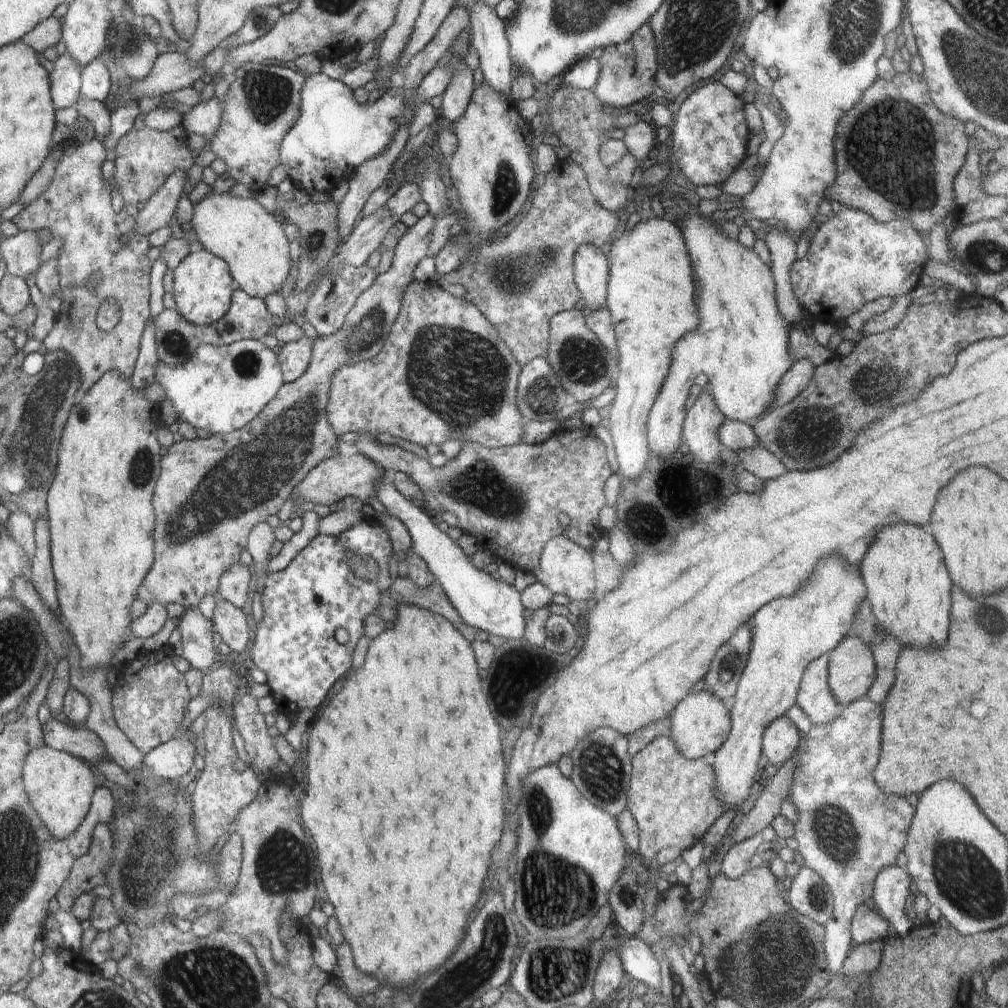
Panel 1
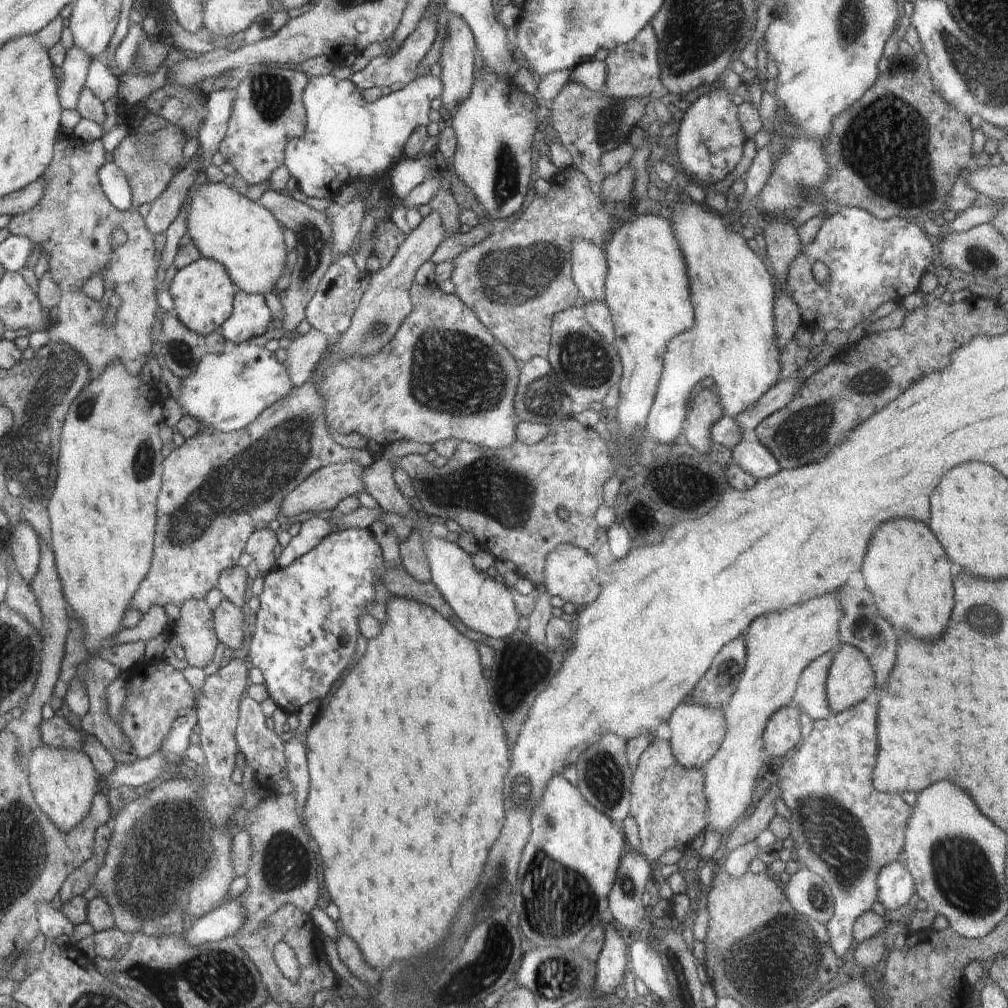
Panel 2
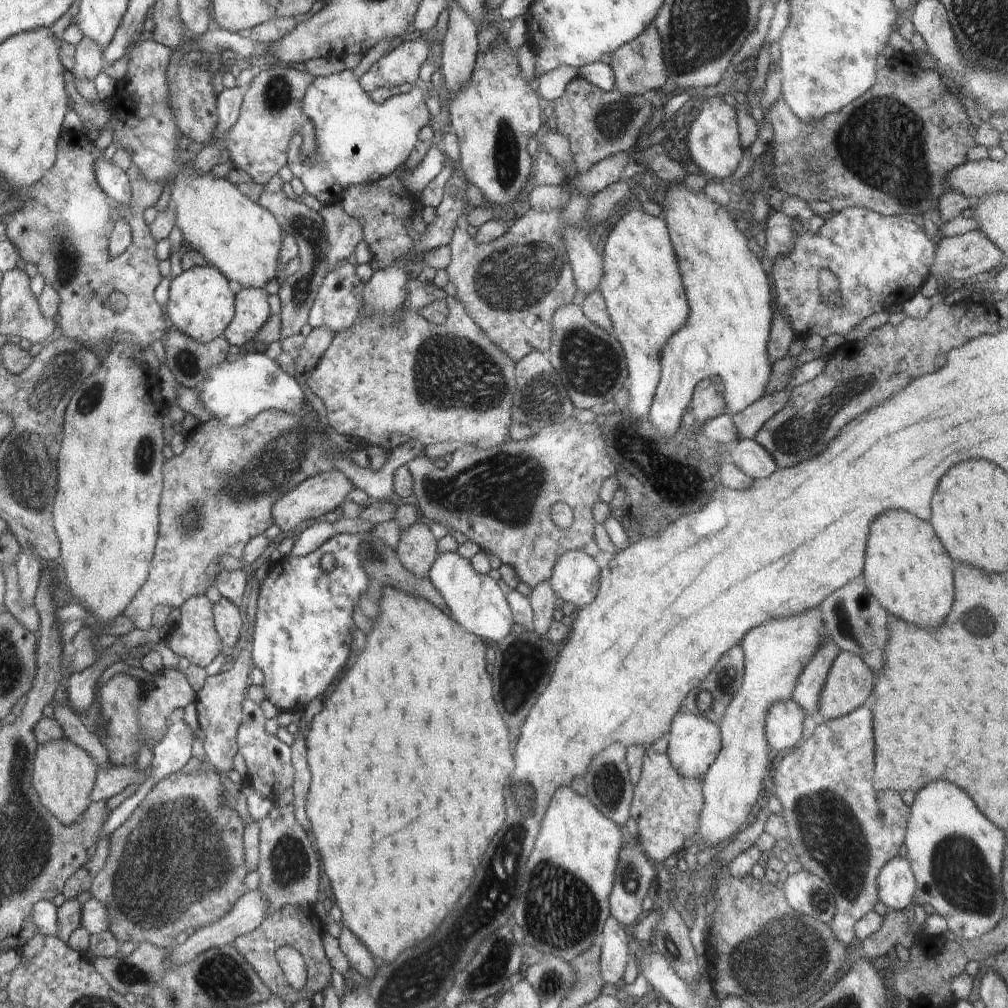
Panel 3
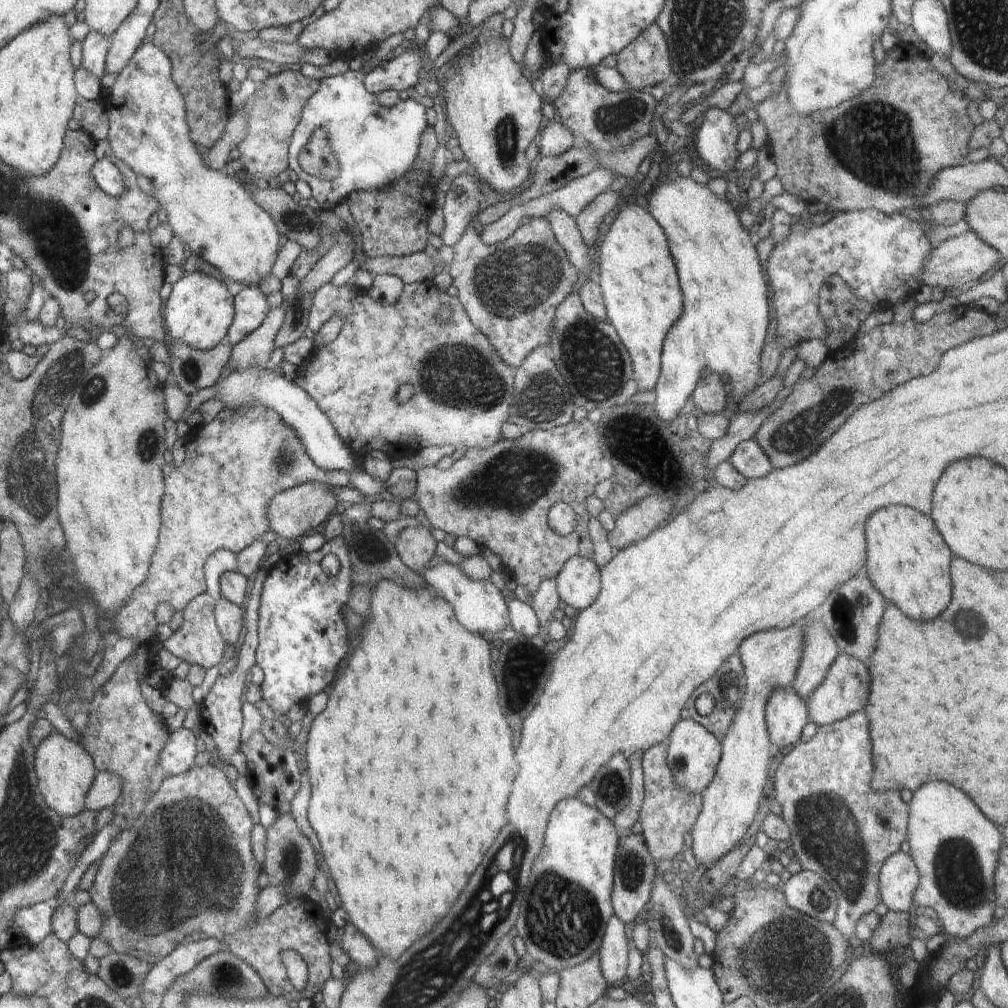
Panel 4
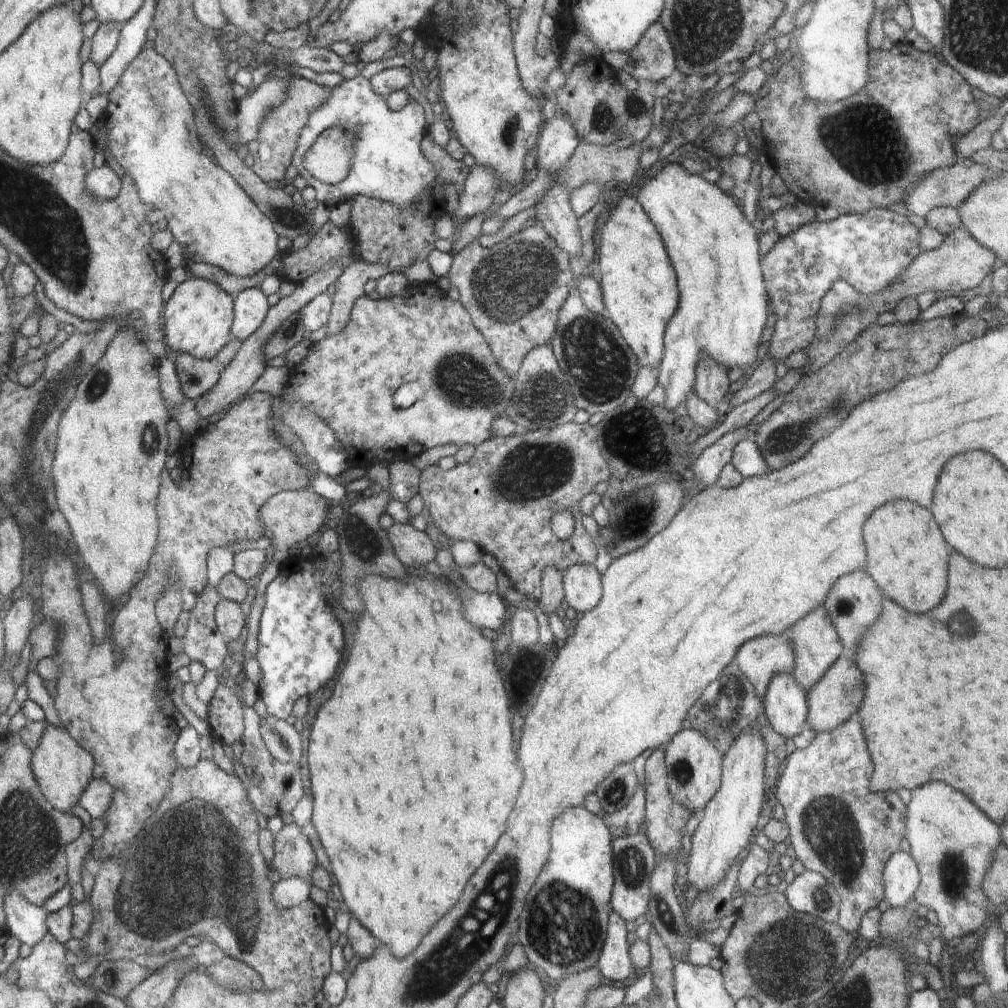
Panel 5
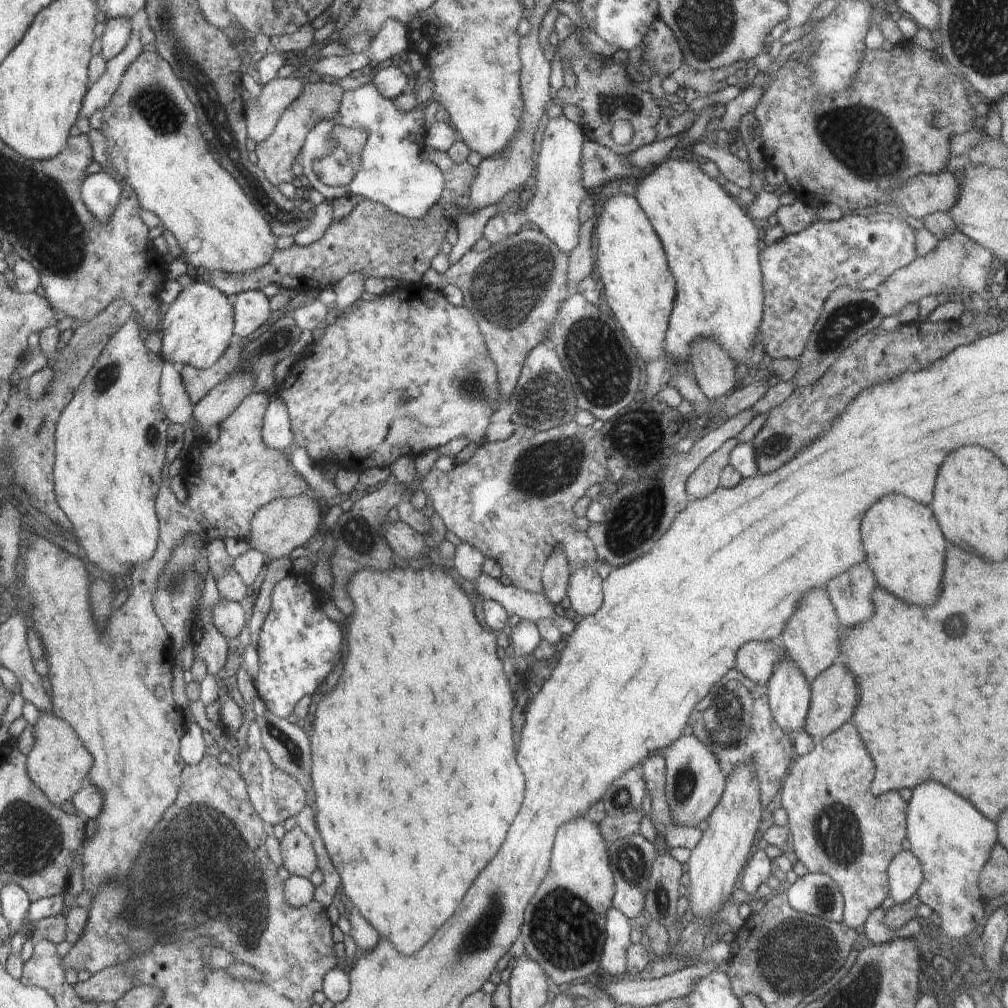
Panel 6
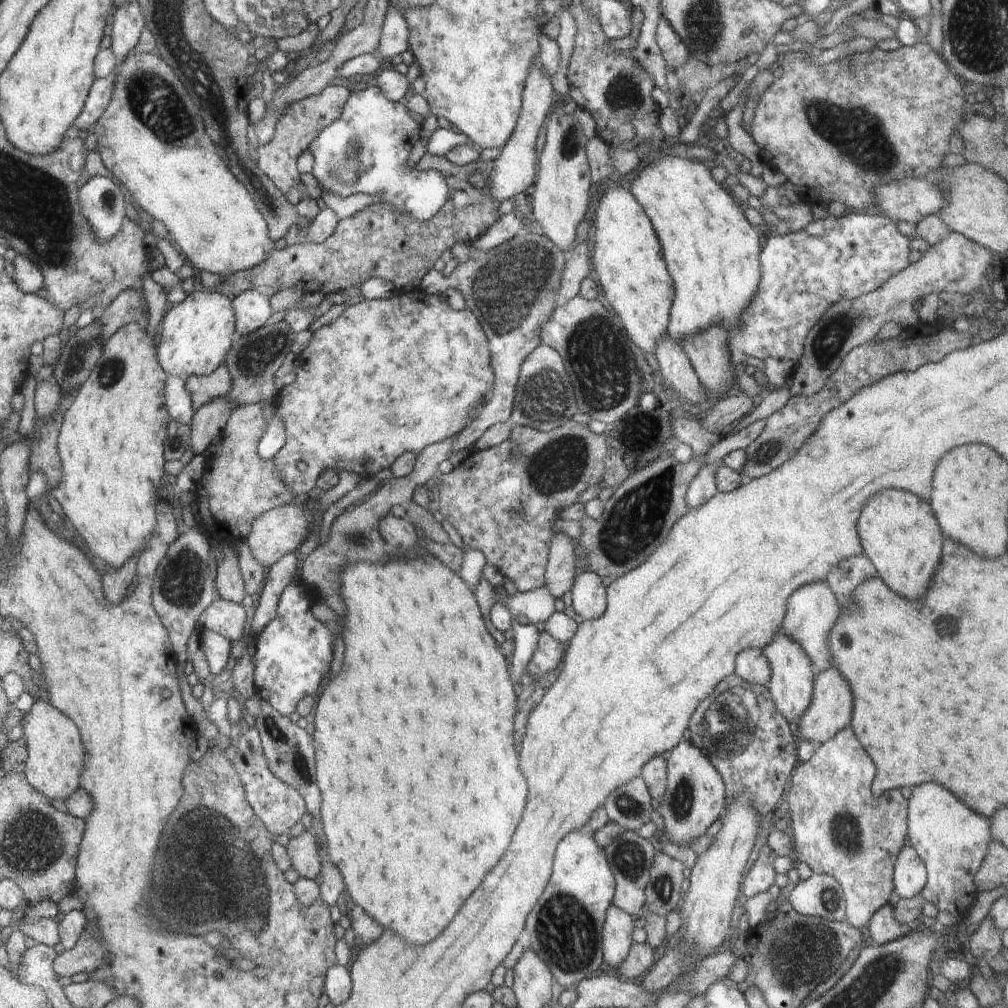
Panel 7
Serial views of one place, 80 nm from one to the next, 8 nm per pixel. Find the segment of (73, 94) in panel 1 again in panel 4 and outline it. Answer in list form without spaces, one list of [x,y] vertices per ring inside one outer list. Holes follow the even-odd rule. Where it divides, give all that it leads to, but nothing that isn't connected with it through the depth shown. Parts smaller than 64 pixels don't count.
[[[90,31],[82,43],[80,66],[84,66],[88,72],[92,72],[98,80],[101,80],[106,72],[106,54],[109,54],[110,37]]]

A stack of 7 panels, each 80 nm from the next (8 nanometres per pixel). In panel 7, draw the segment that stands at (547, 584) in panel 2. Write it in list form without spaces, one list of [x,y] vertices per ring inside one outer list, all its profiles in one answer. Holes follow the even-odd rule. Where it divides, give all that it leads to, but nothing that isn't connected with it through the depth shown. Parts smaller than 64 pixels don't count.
[[[592,570],[577,572],[570,593],[574,612],[584,620],[594,620],[604,614],[607,606],[606,588],[601,577]]]

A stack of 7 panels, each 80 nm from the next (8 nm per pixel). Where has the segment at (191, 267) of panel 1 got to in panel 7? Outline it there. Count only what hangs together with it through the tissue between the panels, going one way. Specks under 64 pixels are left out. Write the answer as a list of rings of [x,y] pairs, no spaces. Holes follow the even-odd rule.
[[[213,289],[194,290],[190,296],[176,305],[169,305],[161,321],[158,333],[158,359],[165,372],[180,378],[184,383],[198,374],[208,376],[224,362],[226,352],[232,346],[234,312],[230,300]]]

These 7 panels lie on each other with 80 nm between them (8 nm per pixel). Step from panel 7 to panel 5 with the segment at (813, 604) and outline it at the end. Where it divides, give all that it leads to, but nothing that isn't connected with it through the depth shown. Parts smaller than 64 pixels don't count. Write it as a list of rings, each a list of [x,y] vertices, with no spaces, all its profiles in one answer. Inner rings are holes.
[[[824,605],[818,606],[816,610],[806,614],[804,618],[800,618],[800,621],[796,622],[789,632],[790,644],[794,646],[792,648],[794,650],[793,676],[798,682],[798,686],[802,686],[802,690],[810,692],[816,682],[824,677],[830,666],[843,656],[842,644]]]

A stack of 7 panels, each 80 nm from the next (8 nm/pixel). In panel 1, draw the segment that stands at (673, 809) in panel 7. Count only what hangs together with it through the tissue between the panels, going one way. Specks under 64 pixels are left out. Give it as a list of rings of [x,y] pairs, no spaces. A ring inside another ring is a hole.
[[[706,690],[687,694],[674,707],[669,718],[670,734],[676,750],[688,760],[704,758],[710,752],[716,752],[728,738],[731,729],[731,716],[724,701],[717,699]]]

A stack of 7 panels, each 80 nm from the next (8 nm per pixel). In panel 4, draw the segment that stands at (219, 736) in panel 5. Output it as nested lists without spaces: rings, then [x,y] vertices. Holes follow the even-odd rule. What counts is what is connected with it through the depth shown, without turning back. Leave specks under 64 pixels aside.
[[[260,570],[256,574],[252,590],[250,590],[250,598],[246,604],[245,626],[243,644],[238,652],[239,657],[236,659],[237,664],[233,671],[223,673],[218,677],[211,686],[208,694],[200,704],[200,721],[202,729],[206,734],[210,735],[215,744],[213,752],[214,762],[222,767],[228,766],[230,759],[236,751],[239,750],[240,734],[243,724],[242,706],[244,702],[245,688],[250,678],[252,668],[256,665],[255,654],[257,653],[258,638],[257,627],[259,622],[259,607],[262,591],[262,584],[266,579],[269,570]]]

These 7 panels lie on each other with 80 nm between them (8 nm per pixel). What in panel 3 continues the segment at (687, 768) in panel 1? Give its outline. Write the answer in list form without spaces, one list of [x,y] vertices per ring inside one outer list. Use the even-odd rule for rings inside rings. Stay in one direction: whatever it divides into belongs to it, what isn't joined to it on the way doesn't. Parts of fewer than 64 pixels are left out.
[[[668,740],[654,742],[646,748],[642,760],[642,778],[633,786],[633,798],[629,818],[638,823],[638,843],[645,855],[656,866],[674,853],[685,851],[684,843],[698,834],[700,812],[704,806],[702,780],[678,774],[674,764],[668,759]]]

